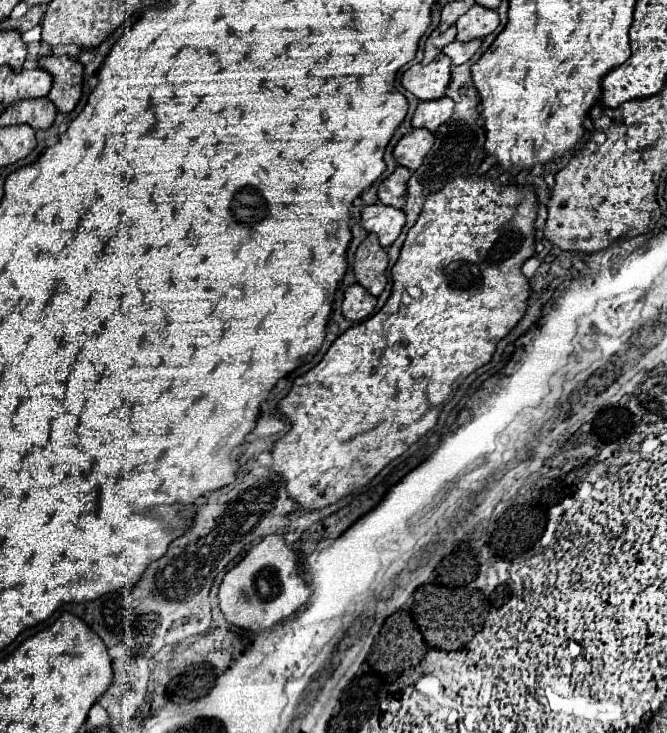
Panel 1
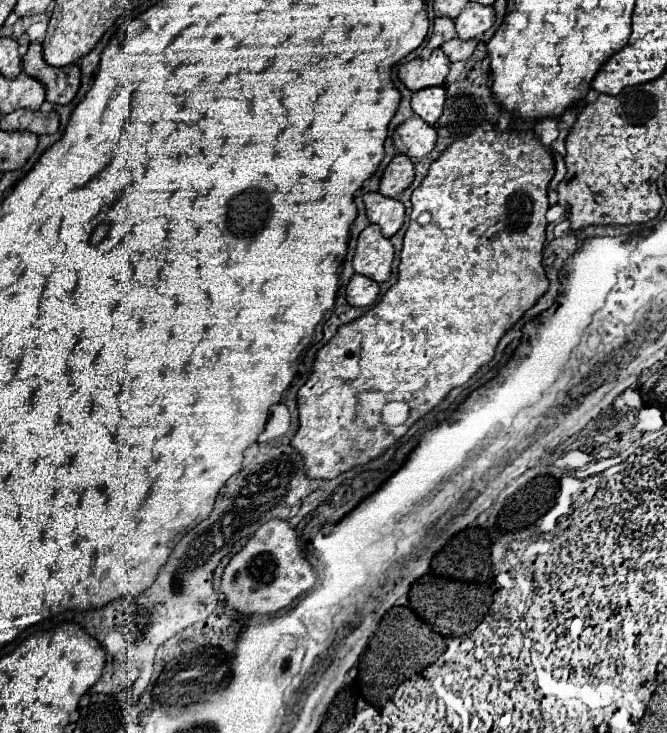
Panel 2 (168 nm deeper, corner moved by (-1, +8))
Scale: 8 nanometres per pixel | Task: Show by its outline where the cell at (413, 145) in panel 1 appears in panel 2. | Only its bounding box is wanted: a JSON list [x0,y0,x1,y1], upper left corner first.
[394,116,436,158]

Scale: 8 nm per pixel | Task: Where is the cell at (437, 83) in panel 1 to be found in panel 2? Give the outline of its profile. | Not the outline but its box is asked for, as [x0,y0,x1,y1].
[398,48,450,92]

